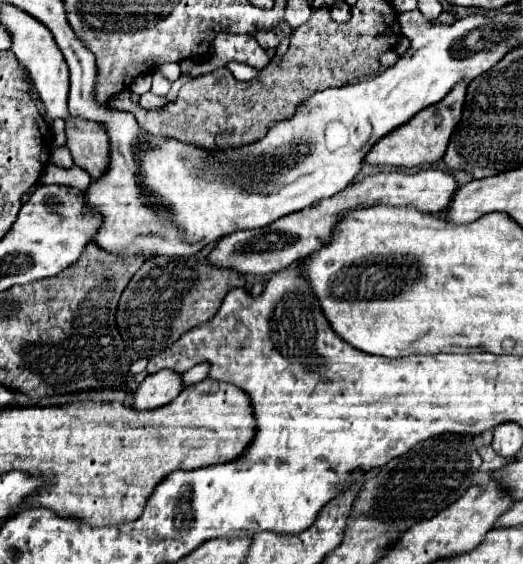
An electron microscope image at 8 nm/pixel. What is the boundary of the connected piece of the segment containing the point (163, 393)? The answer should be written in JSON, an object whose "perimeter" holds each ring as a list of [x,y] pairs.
{"perimeter":[[[160,370],[156,374],[146,376],[146,380],[136,390],[134,408],[136,410],[150,410],[172,402],[184,390],[182,374],[174,370]]]}

